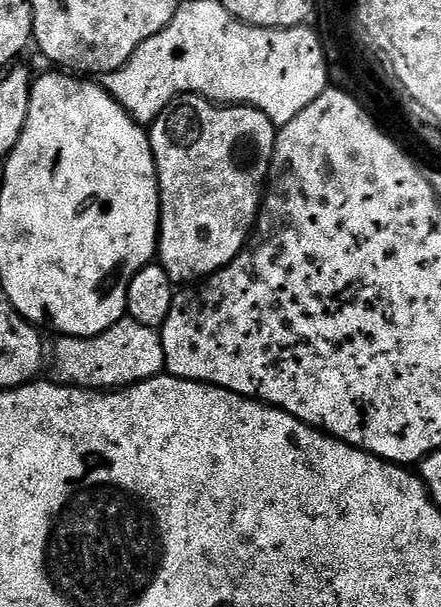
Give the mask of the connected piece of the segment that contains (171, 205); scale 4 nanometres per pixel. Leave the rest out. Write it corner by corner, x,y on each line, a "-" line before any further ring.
184,95
178,101
172,101
167,110
150,126
149,136
151,150
155,156
155,166
159,172
159,248
157,250
158,264
169,275
176,286
187,287
212,277
218,269
224,269
231,260
248,244
259,215
261,198
265,192
267,174
271,171
271,156
275,150
275,135
277,126
260,109
250,109
247,105
221,105
207,100
206,97

